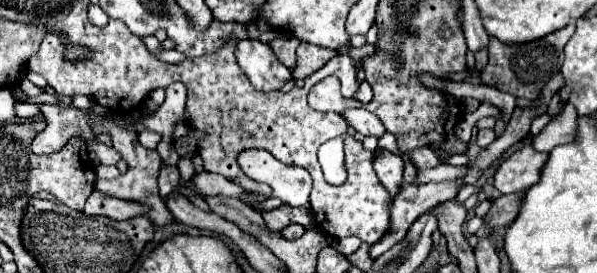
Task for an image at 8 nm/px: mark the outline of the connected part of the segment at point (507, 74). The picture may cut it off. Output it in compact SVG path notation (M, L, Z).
M575 23L545 35L543 39L535 39L529 43L519 43L519 45L505 45L499 39L489 39L489 63L481 71L481 81L497 87L503 93L511 93L515 97L523 99L537 99L543 85L561 69L561 63L565 59L565 43L571 39L575 31Z

